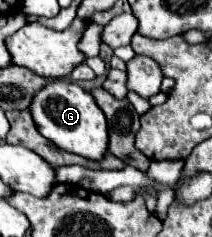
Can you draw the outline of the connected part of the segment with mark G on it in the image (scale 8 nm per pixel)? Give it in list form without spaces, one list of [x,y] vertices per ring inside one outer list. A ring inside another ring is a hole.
[[[51,82],[41,88],[31,104],[31,114],[37,124],[37,130],[51,140],[57,148],[85,156],[89,160],[103,160],[109,152],[109,132],[107,118],[103,110],[95,104],[93,96],[73,82]]]

